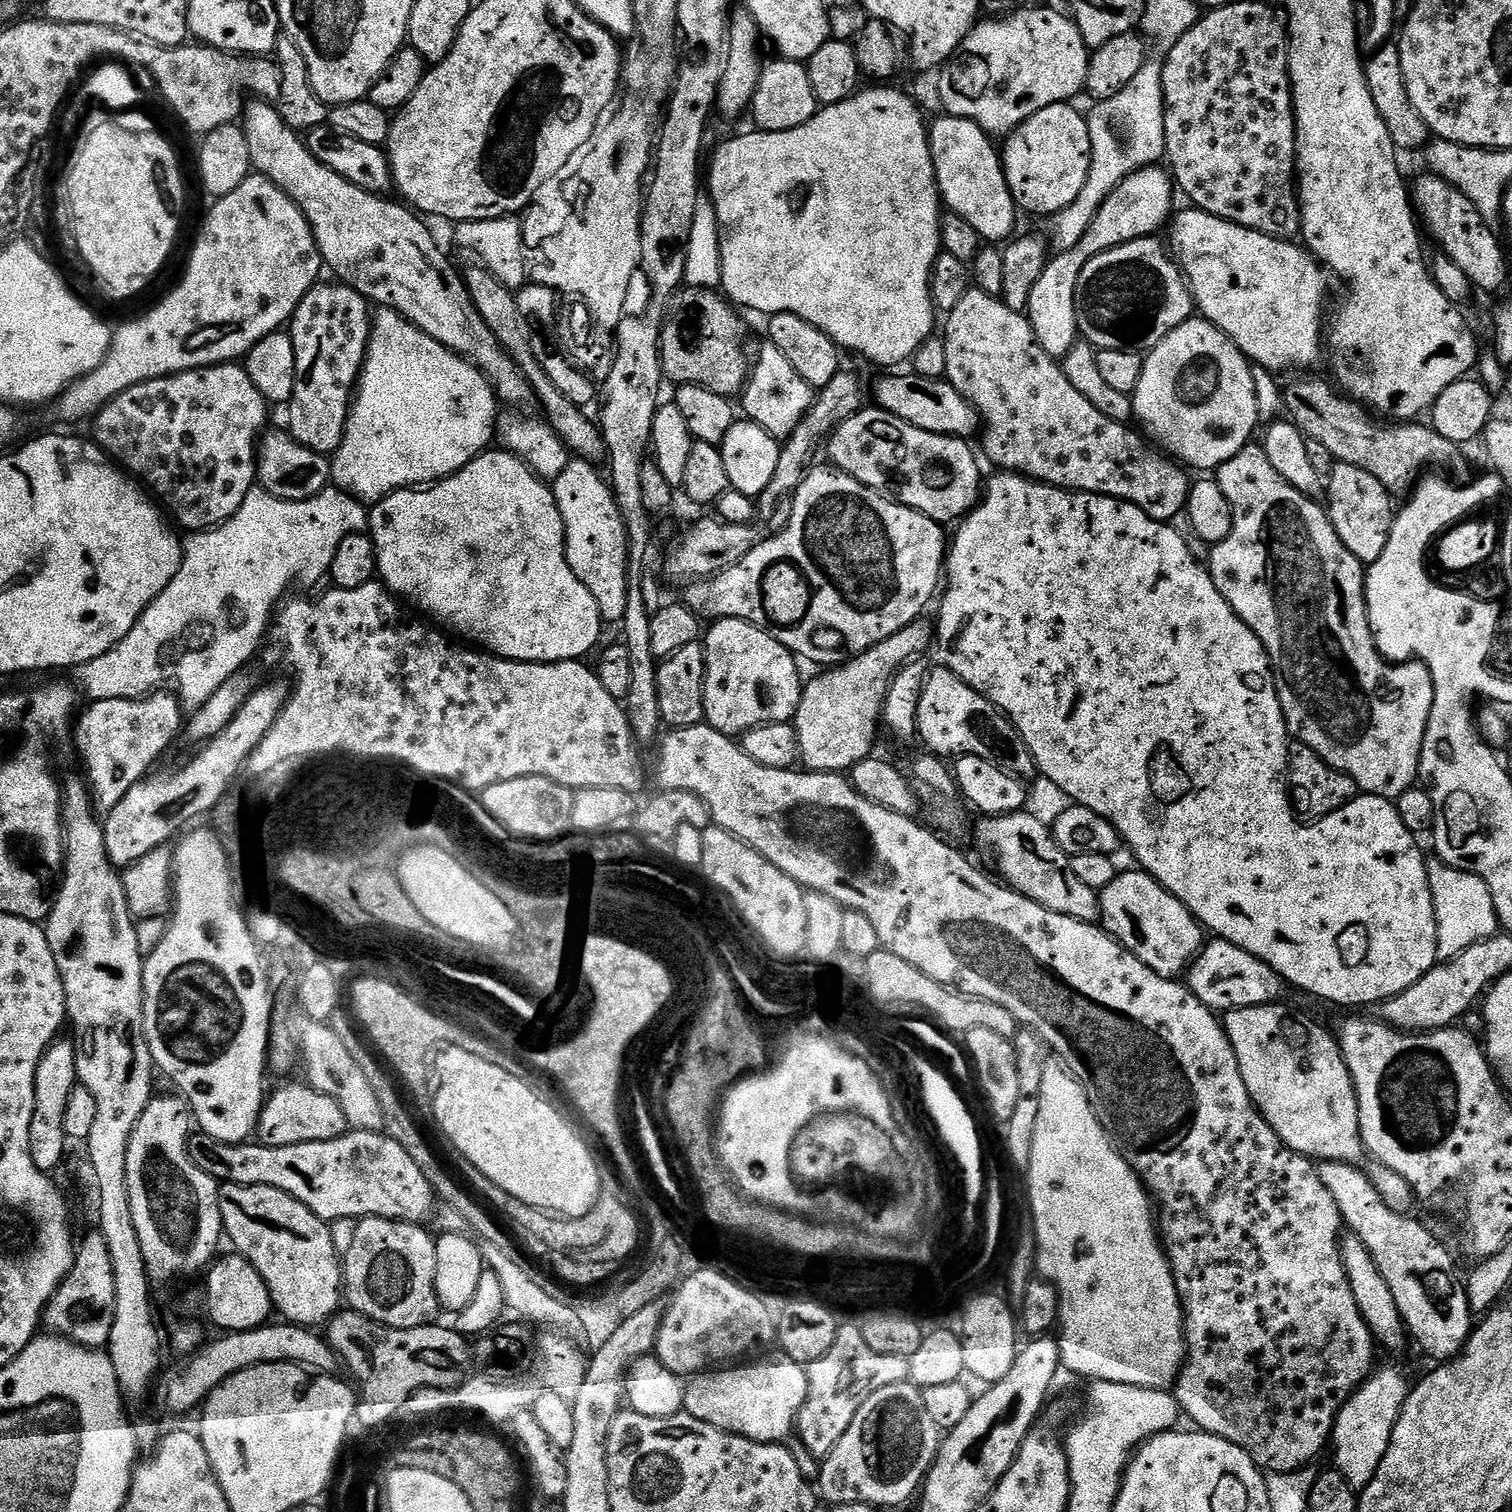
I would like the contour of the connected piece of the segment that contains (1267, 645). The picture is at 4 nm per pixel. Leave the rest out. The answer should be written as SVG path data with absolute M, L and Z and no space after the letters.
M1250 442L1237 456L1230 458L1221 468L1215 469L1214 479L1218 486L1222 486L1222 494L1232 507L1232 529L1227 538L1218 542L1210 552L1206 561L1209 574L1214 578L1214 586L1230 602L1230 606L1254 630L1254 634L1262 642L1265 654L1272 664L1272 677L1276 680L1276 693L1282 706L1284 720L1288 724L1288 735L1293 741L1310 746L1318 758L1322 758L1334 770L1354 778L1357 789L1369 796L1381 796L1395 802L1406 789L1417 783L1420 774L1420 755L1422 754L1422 742L1428 729L1430 710L1434 706L1434 682L1430 670L1425 664L1414 659L1407 662L1389 662L1376 648L1376 639L1372 633L1372 627L1368 621L1368 603L1364 597L1365 565L1360 563L1350 550L1338 538L1334 530L1332 520L1328 516L1325 505L1317 502L1313 497L1302 494L1270 466L1270 458L1266 458L1263 447L1259 443Z

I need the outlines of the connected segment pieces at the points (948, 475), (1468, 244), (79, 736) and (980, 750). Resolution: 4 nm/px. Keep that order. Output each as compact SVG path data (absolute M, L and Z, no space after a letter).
M868 406L833 430L826 441L826 453L835 467L866 487L898 498L906 507L948 526L951 520L963 520L982 499L980 464L968 444L959 436L918 430L886 410Z
M1423 174L1410 188L1410 199L1419 223L1440 243L1439 251L1449 256L1458 269L1469 276L1473 289L1496 292L1508 280L1508 264L1504 261L1504 248L1495 236L1493 225L1478 214L1474 202L1450 182L1431 174Z
M157 690L149 695L140 696L136 700L123 700L122 698L114 698L113 700L93 700L87 705L89 708L86 709L84 713L82 713L83 711L79 713L79 716L81 715L80 721L78 721L77 724L75 721L74 724L74 732L76 728L76 752L78 755L80 755L81 762L84 763L85 774L83 773L83 775L86 777L88 791L92 798L93 809L95 809L97 813L101 812L100 814L107 814L112 812L114 810L114 806L118 806L118 802L122 802L124 795L128 793L128 791L130 791L130 789L133 788L135 784L140 783L141 780L145 779L145 777L147 777L149 773L155 769L152 767L155 766L156 759L158 759L159 756L162 755L163 752L175 742L176 735L178 735L179 732L181 735L182 716L180 720L180 712L182 713L182 705L179 699L177 699L173 693L171 696L170 693L171 691L168 690Z
M943 666L933 667L924 683L922 698L918 702L918 722L916 730L919 739L929 753L941 758L959 758L977 756L986 758L986 762L994 762L1011 776L1025 782L1037 779L1036 759L1030 754L1026 742L1012 721L994 707L982 694L978 694L958 674Z

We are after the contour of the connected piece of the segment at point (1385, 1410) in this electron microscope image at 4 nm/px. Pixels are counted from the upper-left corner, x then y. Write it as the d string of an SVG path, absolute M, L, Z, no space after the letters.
M1377 1367L1375 1371L1373 1371L1372 1375L1368 1377L1367 1380L1364 1381L1363 1384L1357 1388L1356 1393L1352 1395L1349 1400L1347 1400L1344 1404L1344 1408L1340 1411L1339 1414L1336 1415L1336 1427L1332 1430L1332 1439L1330 1441L1331 1447L1334 1449L1336 1447L1336 1464L1335 1467L1338 1471L1346 1478L1346 1482L1350 1482L1350 1486L1357 1490L1363 1490L1365 1486L1370 1483L1370 1481L1374 1478L1374 1474L1378 1470L1378 1466L1382 1462L1382 1458L1386 1458L1386 1450L1390 1446L1390 1442L1392 1441L1392 1435L1394 1434L1394 1426L1398 1422L1398 1414L1402 1410L1402 1406L1406 1402L1406 1398L1408 1397L1410 1391L1410 1380L1408 1384L1408 1380L1403 1376L1402 1373L1399 1372L1396 1368L1380 1368Z

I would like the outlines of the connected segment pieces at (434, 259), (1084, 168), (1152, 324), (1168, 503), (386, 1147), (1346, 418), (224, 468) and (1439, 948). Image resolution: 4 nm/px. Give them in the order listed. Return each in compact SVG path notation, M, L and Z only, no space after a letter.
M259 98L251 101L253 104L248 104L244 108L244 120L242 119L242 127L246 134L246 146L250 146L250 158L252 159L252 167L259 175L264 176L270 182L274 182L278 185L287 196L292 199L302 210L302 214L310 222L312 227L312 233L316 239L316 245L320 251L320 259L325 265L328 264L332 267L332 272L337 281L342 284L347 284L349 288L353 288L358 294L362 294L364 299L371 302L373 305L380 308L388 308L391 312L396 312L405 320L410 321L418 330L422 330L430 338L434 338L436 342L440 342L442 346L448 347L452 352L458 353L463 356L465 360L469 360L475 368L484 373L484 377L492 383L493 388L496 390L497 397L501 401L504 400L505 405L519 406L518 404L524 404L527 400L533 399L532 387L528 384L528 379L522 374L522 370L518 370L518 366L514 362L514 358L510 358L510 354L503 346L498 342L498 338L494 338L494 334L490 334L490 326L486 326L486 322L482 322L482 314L478 314L478 310L474 306L474 302L470 298L468 288L464 284L464 278L461 269L455 268L454 265L448 261L448 256L442 249L436 245L436 240L432 237L432 232L423 224L425 221L421 219L419 215L411 207L405 206L403 203L395 204L394 201L388 200L392 198L385 198L383 195L375 192L367 192L362 190L358 186L354 186L350 182L346 182L346 178L342 178L334 170L330 170L326 166L322 166L322 162L318 162L318 158L314 158L314 154L310 154L307 143L303 139L298 137L297 129L292 128L280 117L279 107L273 106L271 103L265 102Z
M1071 103L1051 104L1046 110L1038 110L1026 122L1022 122L1009 132L1002 144L1002 159L1004 161L1004 173L1006 182L1010 186L1010 194L1016 200L1016 207L1021 213L1033 212L1036 216L1051 218L1056 213L1070 206L1074 198L1086 186L1086 178L1090 174L1090 158L1092 157L1092 143L1090 142L1090 130L1085 113L1072 108Z
M1135 240L1086 262L1078 278L1074 306L1079 335L1093 348L1147 354L1166 334L1193 319L1192 290L1169 249L1158 241Z
M972 286L958 302L958 306L954 306L954 310L947 313L946 320L948 320L948 325L945 326L944 332L942 331L942 339L946 346L946 379L954 386L954 390L958 390L958 394L962 394L962 398L966 398L966 402L970 402L970 406L974 406L974 410L980 415L984 452L988 455L990 463L997 464L995 466L997 469L1014 472L1018 476L1026 476L1029 480L1037 480L1040 484L1067 488L1070 492L1093 492L1099 496L1114 496L1117 500L1125 500L1127 504L1138 506L1147 516L1155 520L1170 522L1187 509L1190 487L1187 474L1189 473L1175 459L1157 451L1139 431L1131 432L1128 424L1114 422L1106 418L1106 414L1094 410L1094 406L1090 406L1090 402L1086 402L1086 398L1082 398L1082 394L1078 394L1078 390L1070 386L1070 378L1066 378L1063 367L1057 361L1056 364L1052 361L1052 356L1048 353L1051 351L1045 345L1036 343L1032 324L1025 313L1010 310L1010 306L1006 306L999 296L991 296L980 288Z
M349 1130L343 1136L334 1138L330 1142L306 1142L298 1146L266 1146L259 1142L245 1142L242 1144L223 1144L214 1138L203 1134L192 1134L188 1138L188 1157L190 1162L194 1162L194 1166L198 1166L198 1170L210 1174L210 1178L214 1178L220 1184L237 1184L238 1186L270 1186L282 1190L286 1194L290 1194L298 1202L302 1202L308 1209L319 1216L325 1222L333 1220L350 1220L353 1218L363 1218L365 1216L381 1216L387 1220L405 1220L408 1224L420 1224L427 1221L433 1215L432 1200L434 1201L434 1193L430 1182L426 1182L426 1174L422 1174L422 1170L418 1170L418 1166L414 1166L414 1158L410 1158L410 1154L406 1154L406 1150L402 1150L402 1146L398 1146L398 1142L393 1140L391 1136L383 1131L379 1132L357 1132Z
M1292 380L1283 385L1282 391L1291 423L1307 439L1322 442L1322 446L1330 450L1333 461L1353 464L1358 470L1366 470L1366 474L1374 474L1374 478L1378 478L1378 482L1382 482L1382 486L1396 498L1411 493L1418 480L1416 471L1423 464L1433 464L1436 467L1433 469L1445 473L1467 470L1468 464L1460 453L1463 452L1461 445L1442 438L1435 428L1424 422L1381 422L1370 415L1369 409L1341 394L1325 380Z
M236 362L216 364L212 368L147 380L118 394L96 413L94 440L125 473L145 485L148 483L152 487L151 495L169 513L172 511L176 515L182 527L202 532L225 524L257 483L256 454L258 441L266 428L268 411L268 401L258 386L250 382L244 367Z
M1439 858L1427 861L1428 881L1436 915L1436 955L1441 961L1452 960L1470 946L1497 935L1498 917L1494 910L1494 898L1490 886L1482 878L1469 872L1460 872Z

